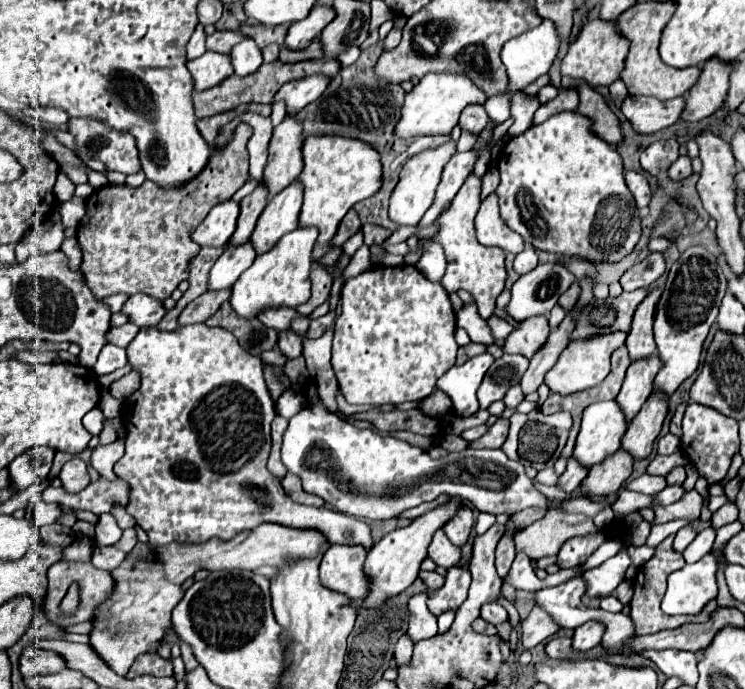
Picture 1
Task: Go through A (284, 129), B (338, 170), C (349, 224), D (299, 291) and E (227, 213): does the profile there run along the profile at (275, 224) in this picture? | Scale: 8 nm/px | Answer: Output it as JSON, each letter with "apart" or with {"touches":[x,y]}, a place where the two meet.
{"A":{"touches":[282,189]},"B":{"touches":[301,201]},"C":"apart","D":{"touches":[278,241]},"E":"apart"}

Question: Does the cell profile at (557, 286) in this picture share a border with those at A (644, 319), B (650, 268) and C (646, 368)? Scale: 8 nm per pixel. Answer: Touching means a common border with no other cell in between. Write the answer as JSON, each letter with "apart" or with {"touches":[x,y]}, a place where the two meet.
{"A":"apart","B":"apart","C":"apart"}

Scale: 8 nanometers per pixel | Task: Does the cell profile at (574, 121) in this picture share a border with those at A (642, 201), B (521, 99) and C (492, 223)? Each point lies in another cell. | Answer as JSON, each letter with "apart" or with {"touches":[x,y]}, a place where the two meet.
{"A":{"touches":[630,191]},"B":{"touches":[520,133]},"C":{"touches":[505,221]}}

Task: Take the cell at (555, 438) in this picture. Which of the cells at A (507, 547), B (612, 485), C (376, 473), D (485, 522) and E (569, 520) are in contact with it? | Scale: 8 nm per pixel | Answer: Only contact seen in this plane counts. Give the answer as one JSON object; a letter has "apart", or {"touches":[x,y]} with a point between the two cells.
{"A":"apart","B":"apart","C":{"touches":[511,459]},"D":"apart","E":"apart"}

